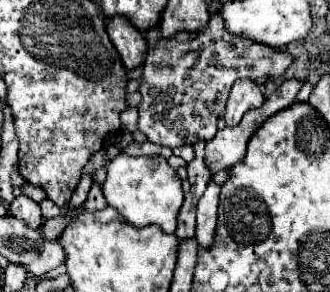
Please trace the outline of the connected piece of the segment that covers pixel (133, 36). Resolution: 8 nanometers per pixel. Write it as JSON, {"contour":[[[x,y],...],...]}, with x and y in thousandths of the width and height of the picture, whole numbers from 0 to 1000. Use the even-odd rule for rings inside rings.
{"contour":[[[342,58],[324,72],[324,113],[355,182],[367,188],[379,236],[433,223],[445,188],[445,140],[415,92],[403,92],[379,58]]]}

